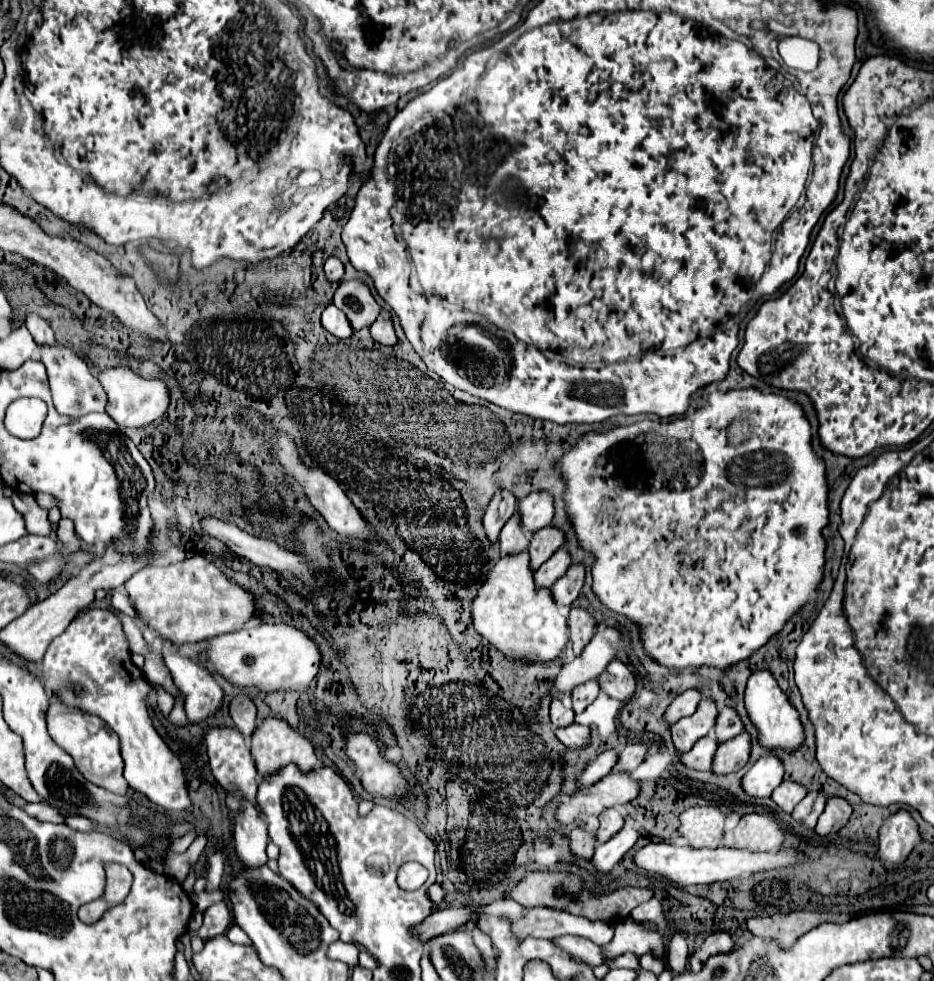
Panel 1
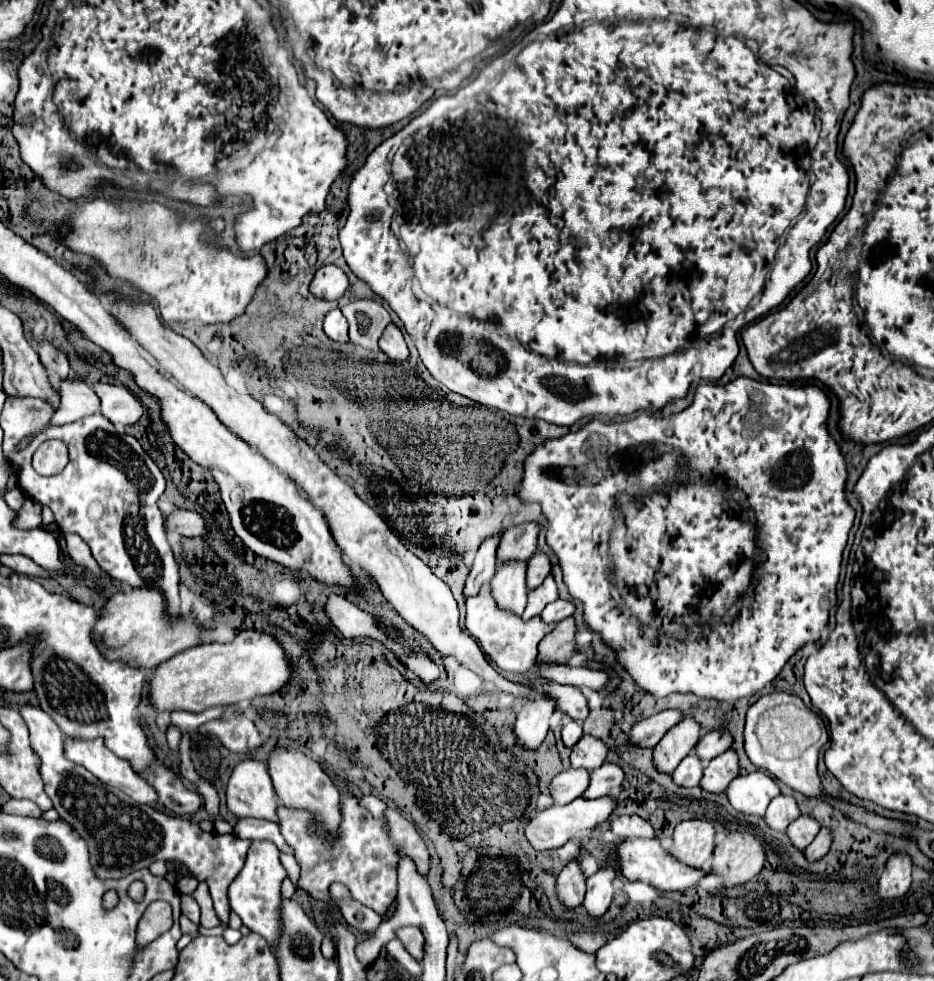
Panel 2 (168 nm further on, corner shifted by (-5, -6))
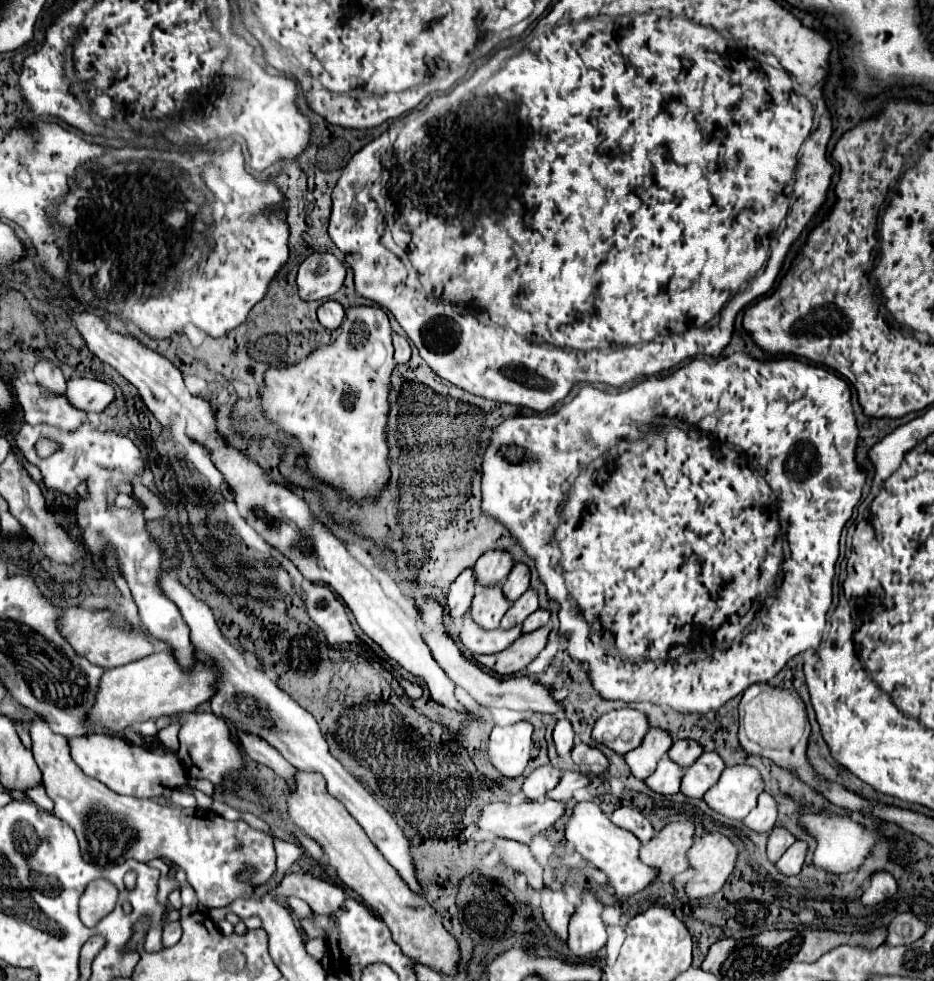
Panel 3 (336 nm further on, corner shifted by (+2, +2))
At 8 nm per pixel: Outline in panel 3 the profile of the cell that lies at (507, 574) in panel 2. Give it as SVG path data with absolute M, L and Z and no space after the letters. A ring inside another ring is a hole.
M476 586L472 608L468 616L478 622L480 628L492 630L498 628L504 612L510 608L510 602L504 598L502 586Z

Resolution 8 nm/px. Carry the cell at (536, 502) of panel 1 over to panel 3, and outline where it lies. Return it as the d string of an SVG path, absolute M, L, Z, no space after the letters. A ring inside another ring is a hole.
M486 552L476 564L474 564L474 578L480 586L496 586L506 580L506 576L512 570L512 558L508 558L508 552Z

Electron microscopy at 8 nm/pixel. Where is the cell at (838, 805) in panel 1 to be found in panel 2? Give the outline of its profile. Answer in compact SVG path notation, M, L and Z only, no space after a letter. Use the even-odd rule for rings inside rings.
M823 826L819 830L819 834L815 836L815 840L811 842L811 846L805 848L805 854L807 854L809 860L819 860L829 852L831 844L833 844L833 832L831 832L831 828Z

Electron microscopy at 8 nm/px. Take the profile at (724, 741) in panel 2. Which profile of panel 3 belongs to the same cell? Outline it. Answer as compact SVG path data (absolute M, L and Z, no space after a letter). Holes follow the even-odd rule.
M676 740L672 744L672 748L668 750L668 758L676 764L680 764L682 768L688 768L696 762L696 758L702 754L702 746L698 742L692 740Z

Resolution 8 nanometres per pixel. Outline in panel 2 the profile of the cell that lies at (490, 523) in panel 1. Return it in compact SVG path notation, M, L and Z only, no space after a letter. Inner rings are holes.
M495 534L495 538L485 538L479 546L479 552L475 556L475 562L471 566L471 574L465 582L465 596L473 596L479 592L481 584L489 582L495 574L497 560L495 560L495 550L499 548L499 538L501 534Z

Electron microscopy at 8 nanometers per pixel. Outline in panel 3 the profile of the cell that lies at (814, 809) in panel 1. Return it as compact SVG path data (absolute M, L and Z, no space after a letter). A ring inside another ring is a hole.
M774 828L768 836L768 844L766 844L766 856L768 856L768 862L778 862L780 856L788 850L788 846L792 846L794 836L784 830L784 828Z

